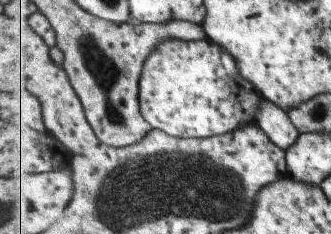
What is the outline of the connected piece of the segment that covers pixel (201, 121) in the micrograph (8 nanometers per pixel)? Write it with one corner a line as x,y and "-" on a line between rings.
210,39
164,42
143,68
142,113
154,129
177,138
211,138
256,122
262,98
257,87
239,72
235,57

